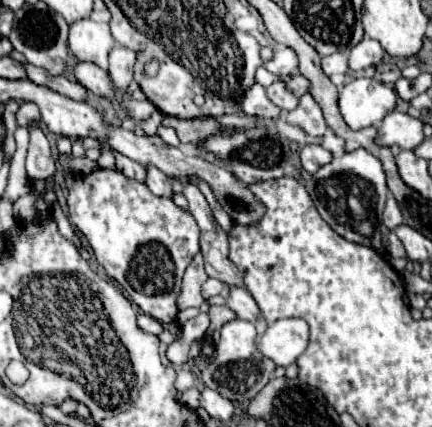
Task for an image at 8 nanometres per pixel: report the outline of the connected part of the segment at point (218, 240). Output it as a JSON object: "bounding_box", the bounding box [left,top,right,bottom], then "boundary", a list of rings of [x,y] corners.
{"bounding_box":[183,181,243,285],"boundary":[[[185,181],[183,195],[189,203],[189,211],[193,213],[199,229],[201,229],[201,253],[205,259],[205,271],[209,277],[215,277],[227,285],[241,285],[243,277],[237,267],[227,257],[227,233],[215,221],[211,207],[207,205],[203,193],[197,189],[195,183]]]}

